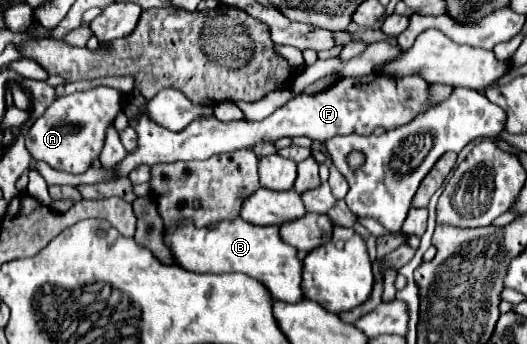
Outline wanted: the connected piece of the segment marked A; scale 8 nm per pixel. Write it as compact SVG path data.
M96 87L84 93L74 93L54 101L46 113L32 125L26 137L26 147L30 155L38 161L46 161L56 171L84 173L94 159L98 159L104 145L104 133L114 121L116 113L122 111L124 93L110 87Z

